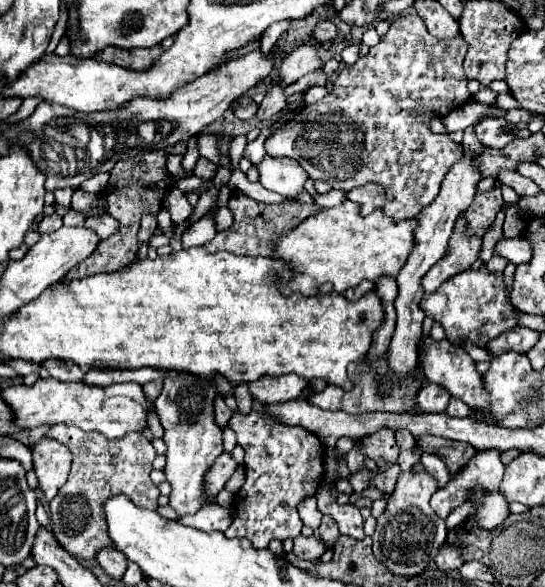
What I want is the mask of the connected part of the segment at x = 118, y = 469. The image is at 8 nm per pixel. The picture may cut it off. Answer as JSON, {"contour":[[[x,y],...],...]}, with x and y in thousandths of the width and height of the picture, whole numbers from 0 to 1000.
{"contour":[[[95,726],[84,743],[125,760],[136,777],[125,821],[92,855],[95,910],[128,947],[165,957],[180,944],[180,937],[202,934],[202,913],[194,910],[194,876],[187,876],[194,852],[228,842],[257,865],[290,865],[286,848],[294,845],[294,838],[275,818],[286,767],[257,736],[231,739],[231,746],[220,750],[198,750],[180,736],[150,736],[136,726]]]}

